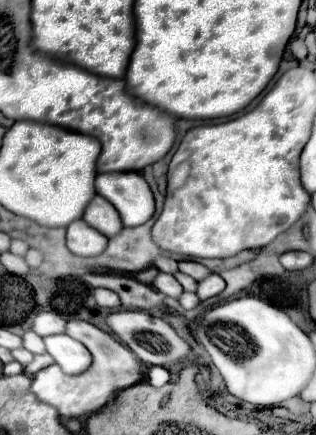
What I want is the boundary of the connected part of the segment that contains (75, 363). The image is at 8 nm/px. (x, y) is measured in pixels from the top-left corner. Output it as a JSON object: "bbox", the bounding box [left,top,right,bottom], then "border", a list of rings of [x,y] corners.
{"bbox":[46,334,90,374],"border":[[[56,334],[56,336],[46,336],[46,350],[48,354],[52,354],[52,358],[56,360],[56,364],[66,372],[66,374],[78,374],[84,372],[90,366],[90,352],[88,348],[70,338],[68,334]]]}

